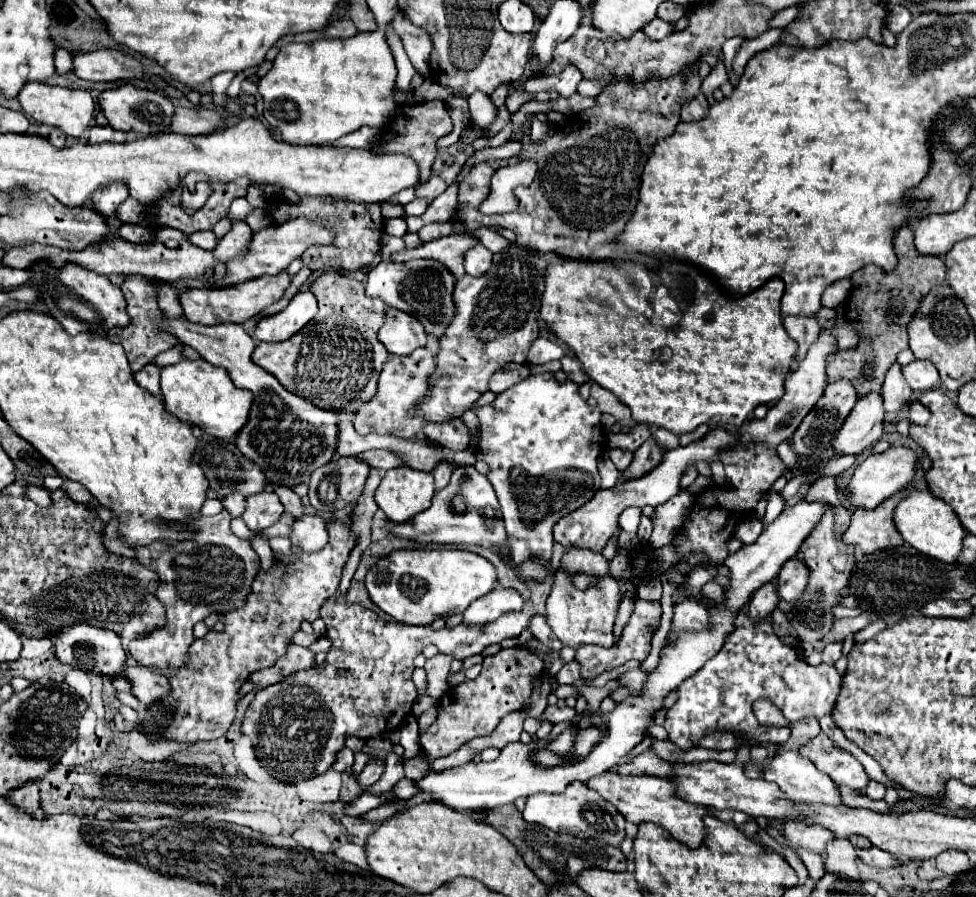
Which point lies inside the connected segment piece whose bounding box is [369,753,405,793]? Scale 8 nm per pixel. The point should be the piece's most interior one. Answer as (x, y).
(393, 773)

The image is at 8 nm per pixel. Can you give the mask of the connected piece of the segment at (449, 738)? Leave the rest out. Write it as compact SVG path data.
M527 647L517 649L501 649L495 655L483 659L483 671L473 681L463 681L461 685L449 689L443 695L443 703L439 703L439 715L435 723L419 735L419 745L423 755L429 761L439 757L447 757L455 753L467 741L489 735L499 721L511 713L519 711L529 703L531 697L531 681L537 673L543 671L543 661L531 653Z

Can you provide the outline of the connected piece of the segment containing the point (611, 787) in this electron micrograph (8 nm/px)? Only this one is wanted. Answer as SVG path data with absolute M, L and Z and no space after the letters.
M607 771L599 777L593 777L587 787L597 791L603 799L611 801L617 811L631 823L655 823L667 829L677 841L685 843L691 849L697 849L707 837L707 829L703 825L703 817L709 815L709 809L703 805L693 805L683 801L675 793L675 785L671 781L659 781L659 777L619 777L615 771Z

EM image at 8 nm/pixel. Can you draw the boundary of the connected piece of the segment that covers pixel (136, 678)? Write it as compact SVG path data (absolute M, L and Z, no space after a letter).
M125 665L123 667L123 677L129 681L131 685L131 693L143 703L143 705L151 705L151 701L159 701L159 697L163 697L163 693L167 693L169 685L167 685L167 677L161 675L155 669L149 667L141 667L141 665Z

